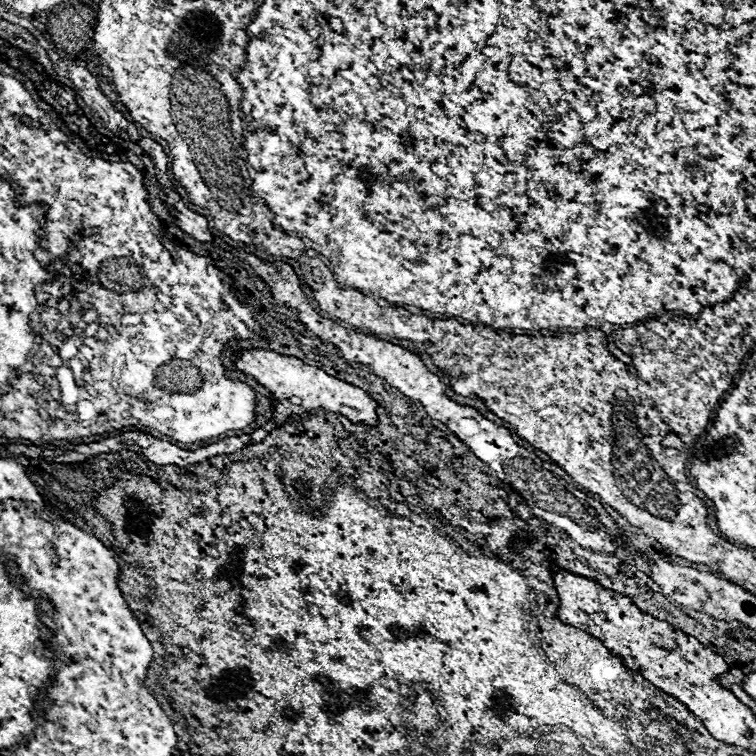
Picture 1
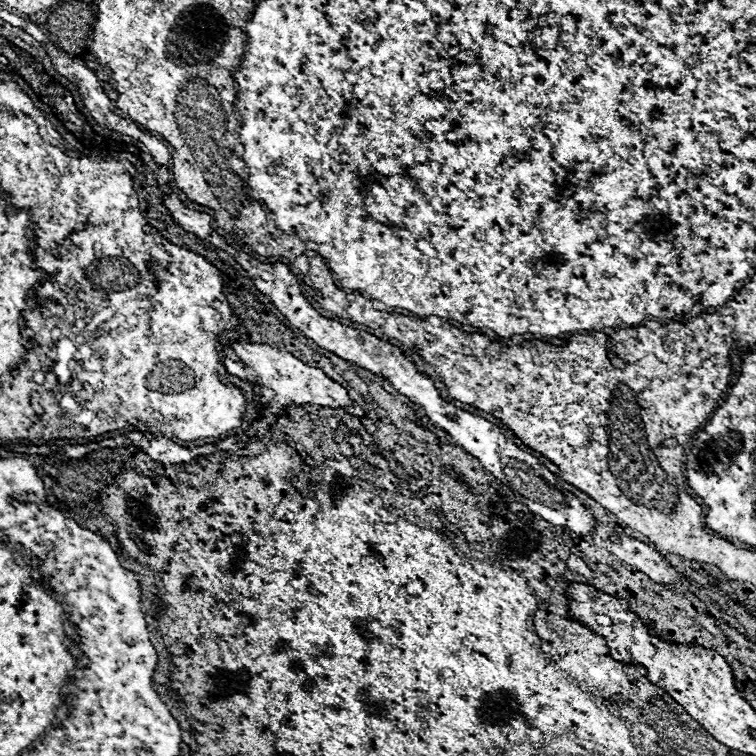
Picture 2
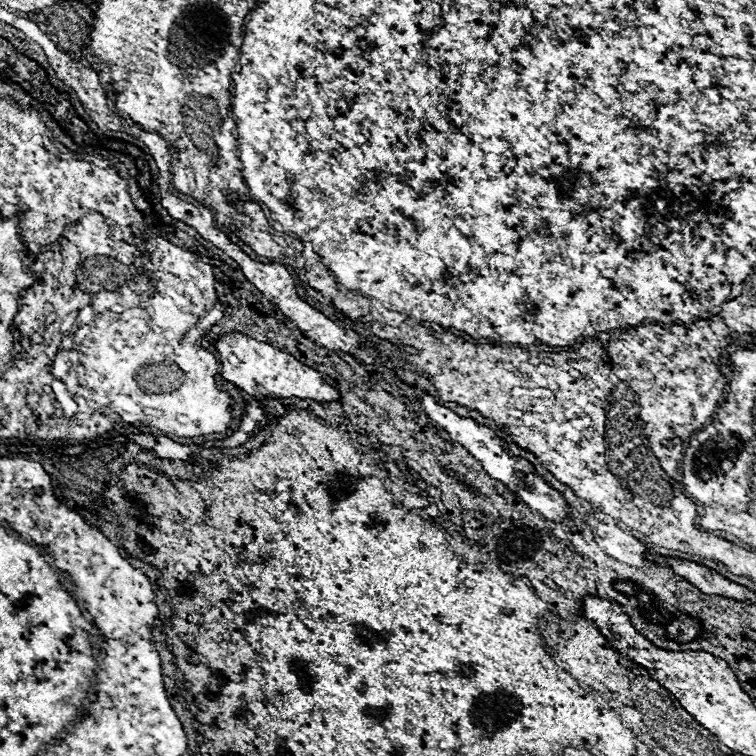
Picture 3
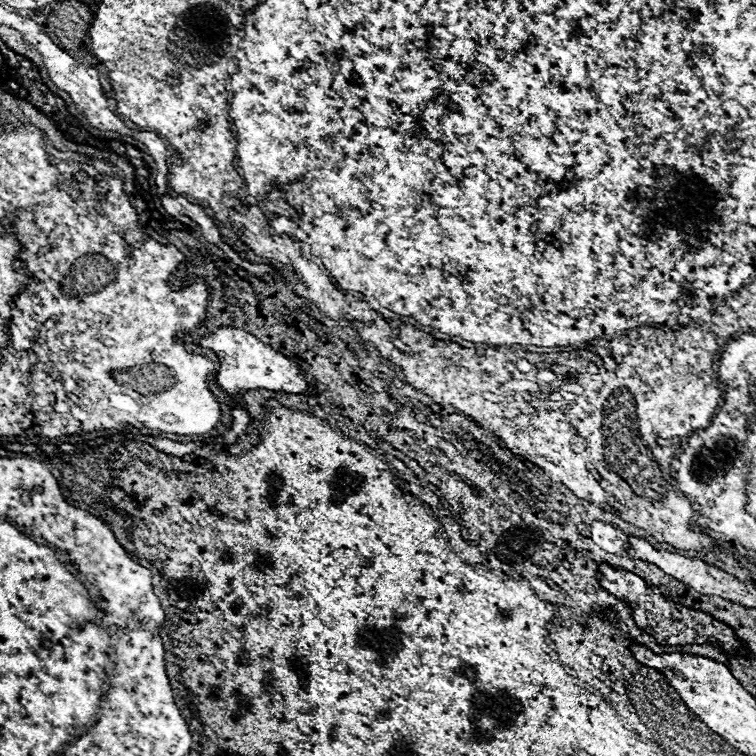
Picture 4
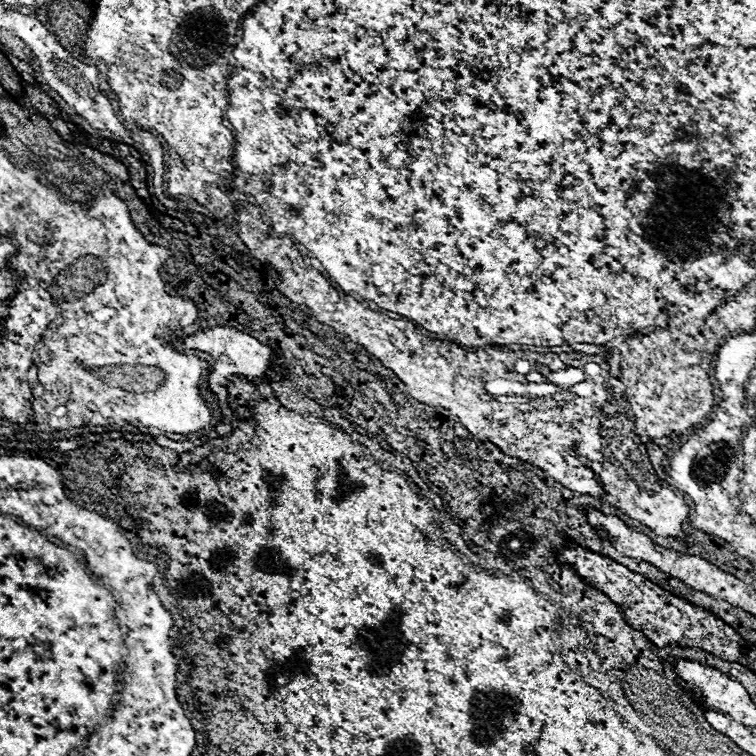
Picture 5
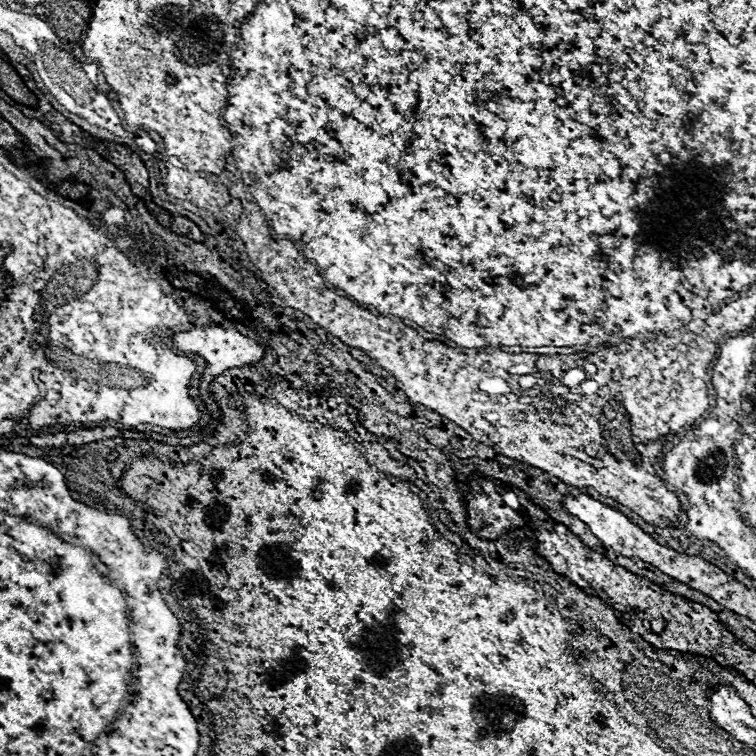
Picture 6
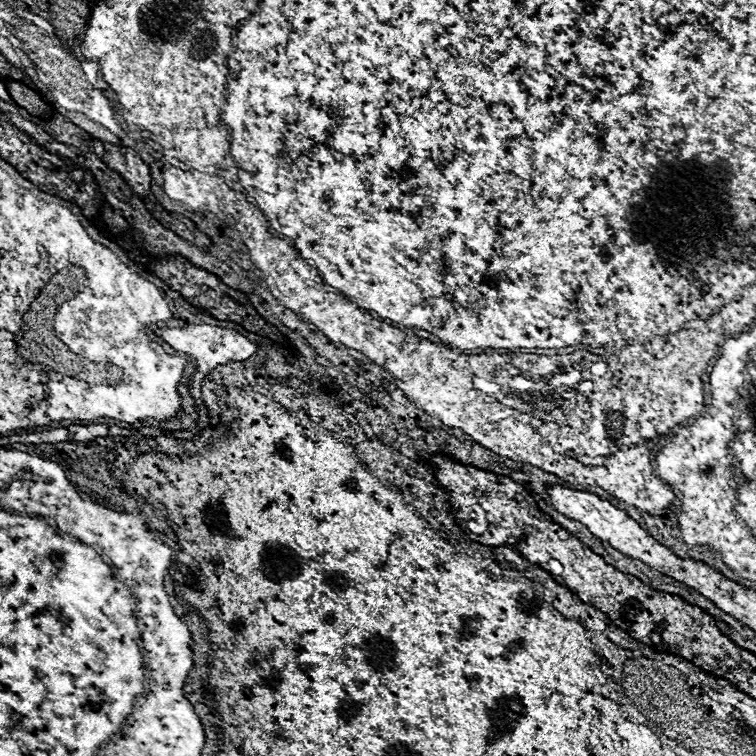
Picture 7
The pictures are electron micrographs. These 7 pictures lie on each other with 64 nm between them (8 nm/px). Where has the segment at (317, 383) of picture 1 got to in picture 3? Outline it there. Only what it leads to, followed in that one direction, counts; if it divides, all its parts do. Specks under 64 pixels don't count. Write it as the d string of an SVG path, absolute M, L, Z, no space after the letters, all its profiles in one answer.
M226 334L216 340L220 352L222 376L234 382L246 394L270 394L272 398L300 398L316 402L340 402L342 396L334 386L328 386L318 370L304 366L292 354L286 354L266 342L258 342L246 334Z

